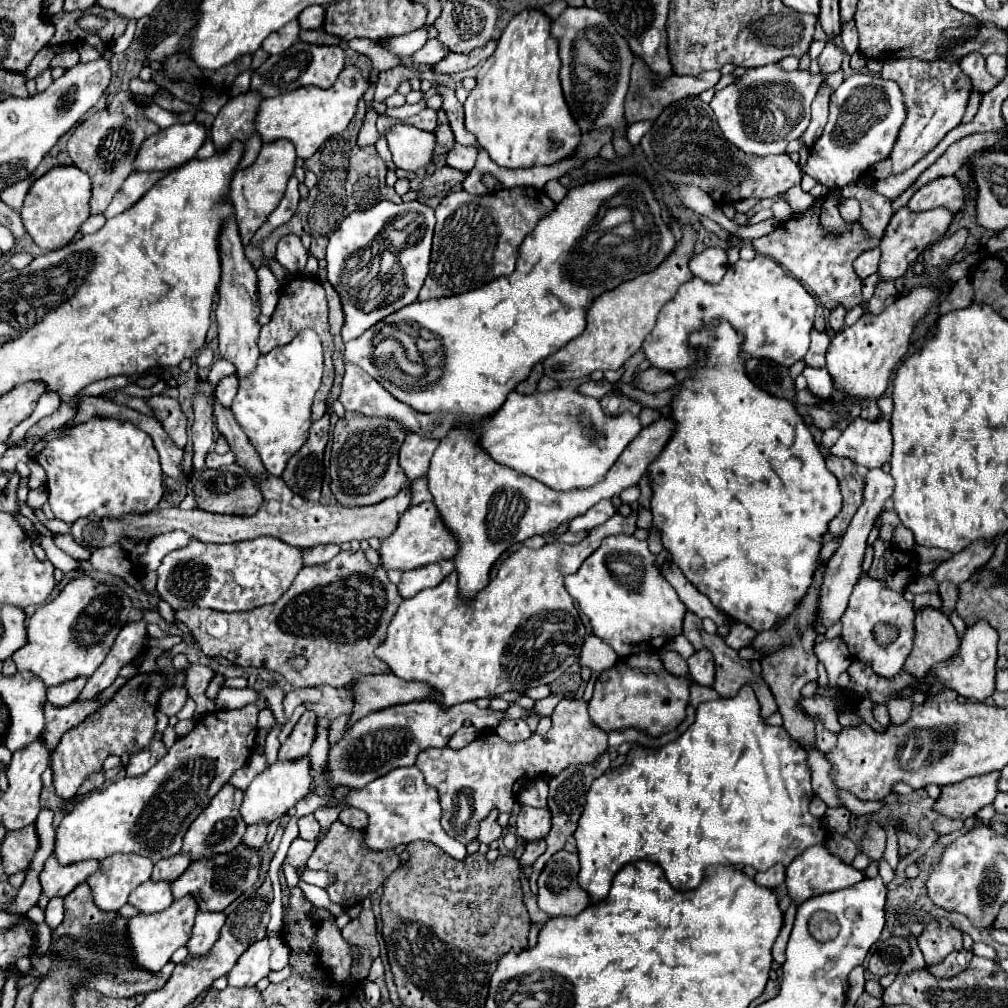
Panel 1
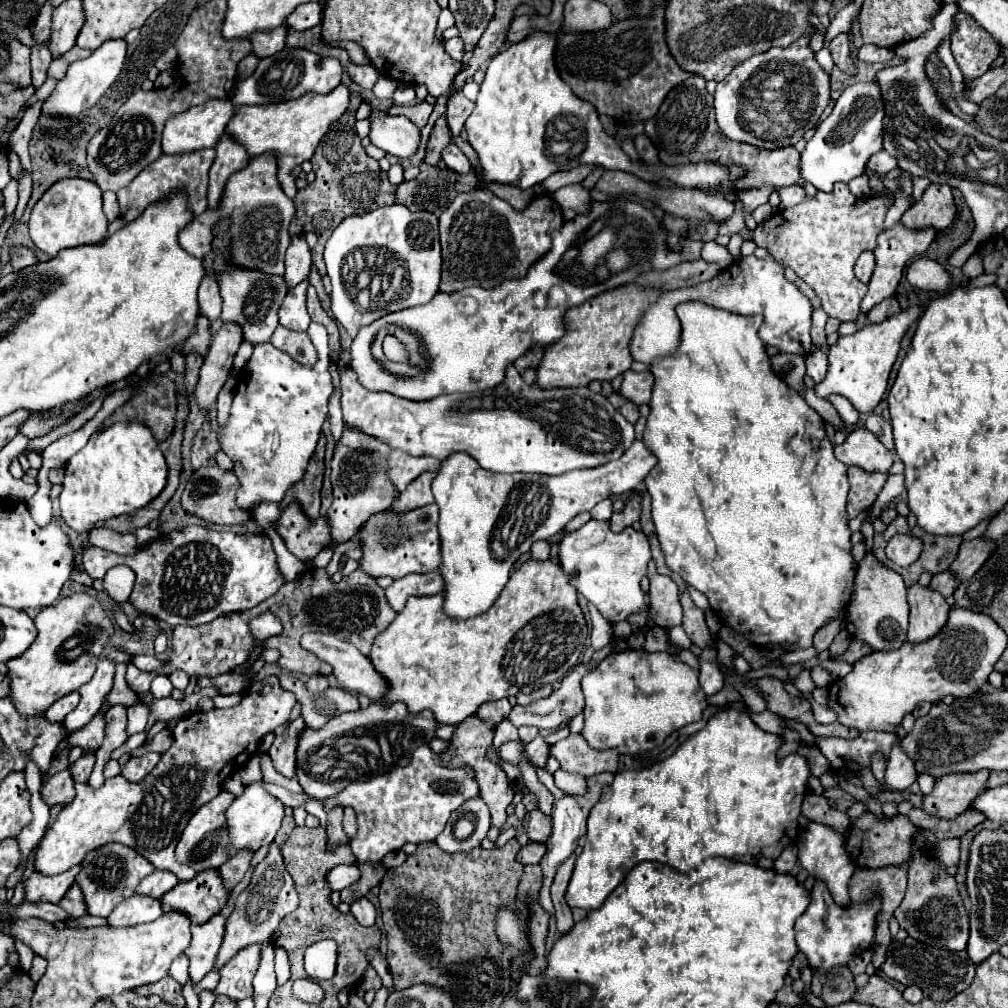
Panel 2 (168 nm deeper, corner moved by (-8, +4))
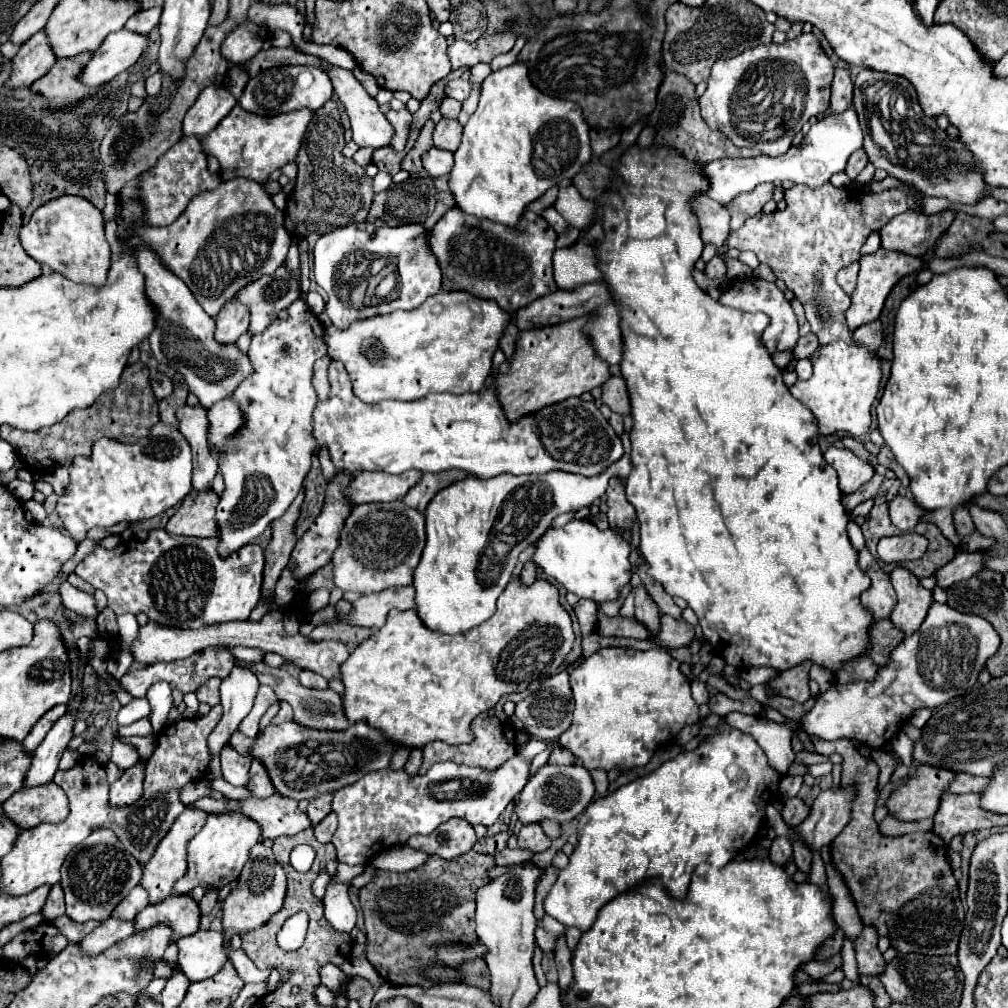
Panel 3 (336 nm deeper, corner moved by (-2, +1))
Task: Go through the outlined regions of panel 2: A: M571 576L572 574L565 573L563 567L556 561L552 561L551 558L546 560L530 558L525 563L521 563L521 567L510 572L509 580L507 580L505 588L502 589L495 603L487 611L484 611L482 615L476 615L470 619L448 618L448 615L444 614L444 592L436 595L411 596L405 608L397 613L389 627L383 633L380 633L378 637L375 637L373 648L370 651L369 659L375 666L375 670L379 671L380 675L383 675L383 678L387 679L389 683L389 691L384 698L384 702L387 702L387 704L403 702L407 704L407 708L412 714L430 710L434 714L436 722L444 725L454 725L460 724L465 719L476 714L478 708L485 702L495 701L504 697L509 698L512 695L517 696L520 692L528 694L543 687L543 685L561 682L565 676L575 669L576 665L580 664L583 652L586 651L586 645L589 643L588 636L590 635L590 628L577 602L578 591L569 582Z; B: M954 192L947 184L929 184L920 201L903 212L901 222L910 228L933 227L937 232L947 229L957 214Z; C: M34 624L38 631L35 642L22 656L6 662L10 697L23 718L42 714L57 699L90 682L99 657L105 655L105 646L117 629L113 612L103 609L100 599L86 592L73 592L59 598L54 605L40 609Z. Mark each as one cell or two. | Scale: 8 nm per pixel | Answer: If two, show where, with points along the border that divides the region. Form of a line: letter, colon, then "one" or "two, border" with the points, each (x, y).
A: one
B: one
C: one

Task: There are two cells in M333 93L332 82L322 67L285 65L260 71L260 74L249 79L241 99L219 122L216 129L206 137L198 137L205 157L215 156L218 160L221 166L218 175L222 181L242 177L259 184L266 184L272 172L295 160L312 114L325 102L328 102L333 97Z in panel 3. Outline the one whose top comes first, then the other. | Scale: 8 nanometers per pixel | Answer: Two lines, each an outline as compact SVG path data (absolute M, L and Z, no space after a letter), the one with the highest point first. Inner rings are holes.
M285 65L260 71L249 79L238 103L247 112L258 116L276 116L302 109L316 111L333 97L333 93L332 82L322 67Z
M237 103L206 137L198 137L205 157L215 156L220 164L218 175L222 181L249 178L266 184L269 175L287 163L293 162L301 147L302 137L314 111L295 110L276 116L258 116L247 112Z

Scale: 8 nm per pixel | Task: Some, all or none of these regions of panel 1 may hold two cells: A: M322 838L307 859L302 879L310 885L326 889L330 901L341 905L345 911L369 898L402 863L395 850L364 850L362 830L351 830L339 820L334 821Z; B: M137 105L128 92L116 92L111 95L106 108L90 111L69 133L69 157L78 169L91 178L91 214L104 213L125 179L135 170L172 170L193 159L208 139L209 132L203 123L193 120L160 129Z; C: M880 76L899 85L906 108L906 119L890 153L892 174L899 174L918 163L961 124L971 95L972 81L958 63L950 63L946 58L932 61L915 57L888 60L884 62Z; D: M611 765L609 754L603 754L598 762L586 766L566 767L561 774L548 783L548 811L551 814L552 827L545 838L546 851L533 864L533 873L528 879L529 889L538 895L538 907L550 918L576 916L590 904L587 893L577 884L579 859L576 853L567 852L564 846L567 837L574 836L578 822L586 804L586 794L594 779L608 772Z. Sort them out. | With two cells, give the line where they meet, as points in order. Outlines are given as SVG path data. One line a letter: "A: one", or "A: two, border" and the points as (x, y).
A: two, border (307, 868), (330, 871), (335, 876), (335, 881), (326, 889)
B: two, border (160, 129), (152, 133), (138, 149), (133, 162), (136, 169)
C: one
D: two, border (562, 850), (558, 850), (538, 874), (536, 880), (538, 894)

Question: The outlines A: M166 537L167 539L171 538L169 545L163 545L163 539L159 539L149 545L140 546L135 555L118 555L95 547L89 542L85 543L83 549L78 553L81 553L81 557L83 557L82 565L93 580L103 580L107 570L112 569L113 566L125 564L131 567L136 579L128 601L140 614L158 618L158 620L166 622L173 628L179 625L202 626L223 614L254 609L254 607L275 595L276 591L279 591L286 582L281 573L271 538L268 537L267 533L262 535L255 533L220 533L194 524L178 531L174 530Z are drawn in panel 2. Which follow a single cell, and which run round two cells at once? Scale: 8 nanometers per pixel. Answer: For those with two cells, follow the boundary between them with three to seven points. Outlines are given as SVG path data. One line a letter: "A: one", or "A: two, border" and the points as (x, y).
A: one

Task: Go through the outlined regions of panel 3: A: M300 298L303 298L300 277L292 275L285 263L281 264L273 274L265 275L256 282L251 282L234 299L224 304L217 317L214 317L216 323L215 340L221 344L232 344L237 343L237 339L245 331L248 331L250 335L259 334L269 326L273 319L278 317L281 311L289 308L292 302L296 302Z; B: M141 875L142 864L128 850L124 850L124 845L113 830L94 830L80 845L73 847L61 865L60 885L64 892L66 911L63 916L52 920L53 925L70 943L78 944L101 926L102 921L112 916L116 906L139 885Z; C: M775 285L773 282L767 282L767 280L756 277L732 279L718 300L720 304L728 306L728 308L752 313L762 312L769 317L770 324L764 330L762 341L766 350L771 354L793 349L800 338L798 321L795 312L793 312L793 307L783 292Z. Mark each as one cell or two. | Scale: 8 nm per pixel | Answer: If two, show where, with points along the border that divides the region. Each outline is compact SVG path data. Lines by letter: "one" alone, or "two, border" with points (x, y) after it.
A: two, border (236, 297), (249, 310), (248, 330)
B: two, border (65, 913), (77, 922), (101, 921)
C: one

